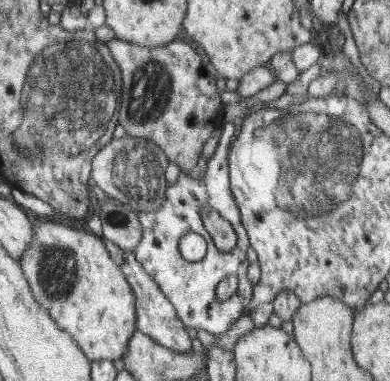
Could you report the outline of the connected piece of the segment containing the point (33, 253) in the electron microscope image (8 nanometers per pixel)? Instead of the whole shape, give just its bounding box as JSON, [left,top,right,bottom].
[19,218,137,362]

